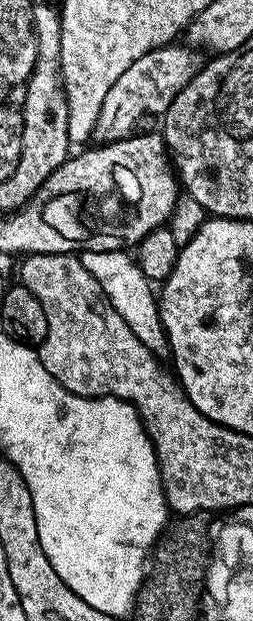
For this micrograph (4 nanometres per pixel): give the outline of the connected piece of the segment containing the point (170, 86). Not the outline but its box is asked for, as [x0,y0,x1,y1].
[94,46,202,144]

